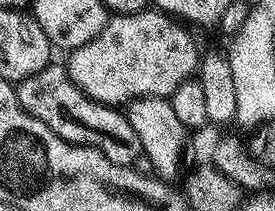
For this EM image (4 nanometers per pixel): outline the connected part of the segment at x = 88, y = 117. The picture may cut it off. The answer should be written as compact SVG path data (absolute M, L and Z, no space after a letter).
M49 64L45 70L34 72L34 76L16 86L16 98L26 113L42 120L42 124L74 146L93 146L95 150L101 150L114 164L132 166L136 161L141 161L140 138L134 128L130 128L127 113L114 106L105 106L82 93L72 83L67 69L63 65L56 65Z

